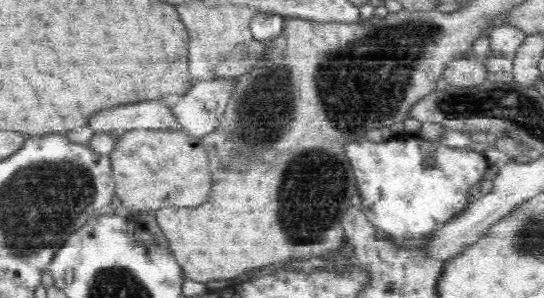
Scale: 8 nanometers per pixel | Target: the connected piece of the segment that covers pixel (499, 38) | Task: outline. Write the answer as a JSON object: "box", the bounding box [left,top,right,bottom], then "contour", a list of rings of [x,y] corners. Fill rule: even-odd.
{"box":[488,23,526,61],"contour":[[[493,23],[488,30],[488,38],[493,54],[502,54],[502,56],[512,61],[525,37],[526,34],[522,29],[515,28],[510,23]]]}

